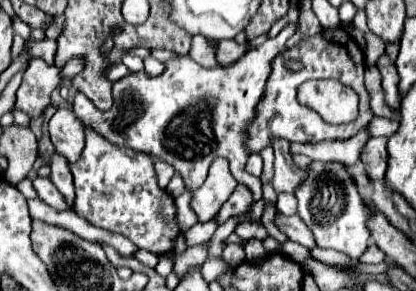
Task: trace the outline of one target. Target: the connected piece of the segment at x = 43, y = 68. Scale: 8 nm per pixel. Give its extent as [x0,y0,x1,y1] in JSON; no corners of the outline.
[16,59,64,119]

